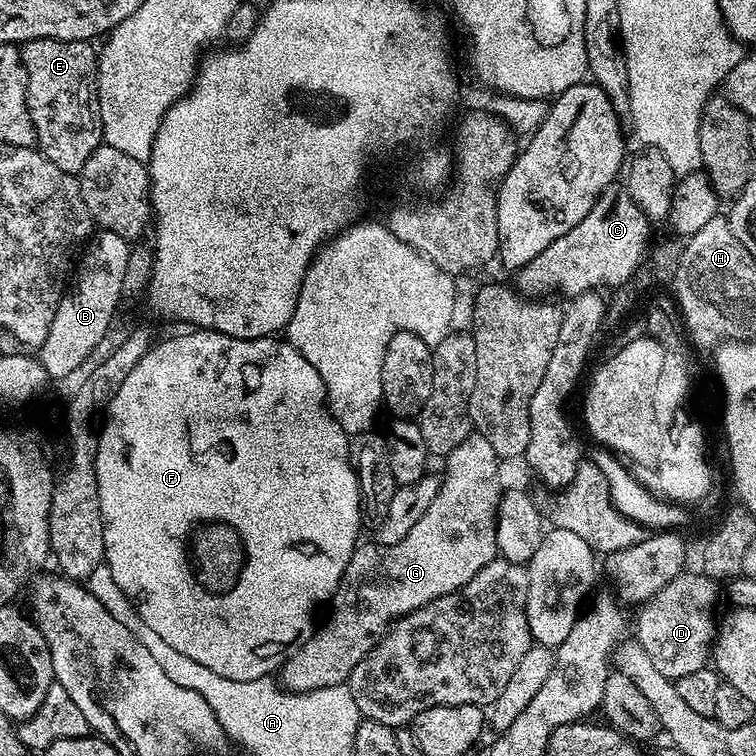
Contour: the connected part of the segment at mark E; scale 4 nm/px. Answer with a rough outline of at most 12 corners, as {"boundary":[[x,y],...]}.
{"boundary":[[19,45],[36,144],[79,174],[102,143],[98,52]]}

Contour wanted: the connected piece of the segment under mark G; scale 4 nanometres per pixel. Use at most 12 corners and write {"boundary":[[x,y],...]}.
{"boundary":[[465,438],[397,544],[361,543],[278,680],[341,686],[399,616],[498,556],[500,464]]}

